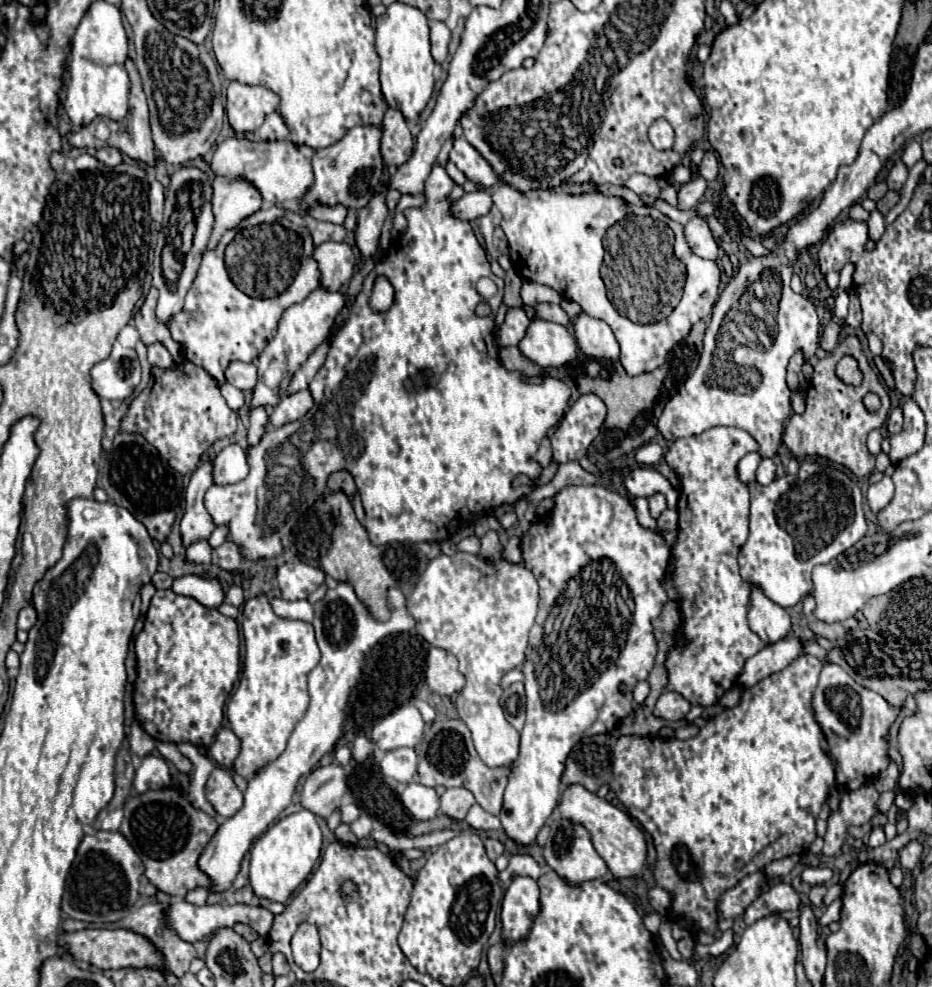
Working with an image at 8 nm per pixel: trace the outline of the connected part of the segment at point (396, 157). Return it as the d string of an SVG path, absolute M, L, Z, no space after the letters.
M387 109L381 123L381 157L387 165L403 165L413 153L413 137L403 115L395 109Z

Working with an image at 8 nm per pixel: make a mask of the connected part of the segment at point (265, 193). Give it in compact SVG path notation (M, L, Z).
M233 137L225 139L219 143L211 169L217 175L223 175L227 179L245 179L253 183L253 187L261 193L263 203L267 207L281 205L283 201L291 201L301 197L313 183L313 171L311 171L311 157L313 149L311 147L295 147L289 139L285 141L249 141L247 137Z

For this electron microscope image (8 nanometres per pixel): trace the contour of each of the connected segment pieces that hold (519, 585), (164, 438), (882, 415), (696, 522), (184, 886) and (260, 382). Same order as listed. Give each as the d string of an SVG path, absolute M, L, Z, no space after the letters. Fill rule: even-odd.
M457 551L455 555L439 555L435 557L425 573L419 577L415 589L407 597L407 611L413 615L417 623L417 633L431 645L453 653L459 659L459 671L465 677L465 687L457 693L455 709L459 719L467 723L473 733L473 743L479 757L489 767L507 767L515 761L519 753L519 733L517 729L505 719L503 707L499 697L503 693L499 681L503 675L517 665L525 663L525 649L527 649L527 635L535 623L537 615L537 579L523 563L509 563L505 559L499 561L485 561L479 555Z
M183 361L183 363L175 363L169 369L161 369L161 367L151 367L151 379L153 383L149 387L145 387L127 407L125 417L121 419L121 431L125 433L139 433L145 437L147 443L151 443L153 447L157 447L157 451L161 453L161 457L165 457L169 461L169 465L179 471L181 475L185 473L193 473L197 469L197 463L201 459L201 455L219 439L229 437L235 433L237 427L237 413L233 409L227 407L221 391L219 391L219 381L213 379L209 373L205 373L205 369L201 369L199 365L193 365L191 361Z
M849 335L841 345L837 345L837 349L831 355L827 355L815 365L815 373L811 377L809 391L807 391L807 411L803 415L793 415L789 419L783 433L783 443L795 457L819 455L831 459L833 463L845 465L857 477L867 477L875 469L875 457L869 453L865 441L869 431L879 429L885 423L887 411L889 411L889 395L885 387L879 383L875 371L869 367L859 339L855 335ZM845 355L851 355L859 365L859 371L863 373L863 381L859 387L845 385L835 375L835 365ZM867 393L875 393L881 399L881 407L877 411L869 411L863 405L863 397Z
M713 427L713 429L707 429L705 433L699 433L697 437L685 437L685 439L677 439L671 443L669 451L665 453L665 461L669 467L673 467L673 471L677 473L679 481L681 481L681 493L679 493L679 531L677 531L677 539L673 543L673 549L671 549L671 569L669 573L665 573L663 577L663 587L669 595L671 601L675 601L679 605L679 611L681 611L681 637L683 637L683 649L681 645L673 645L667 653L667 659L665 659L665 671L669 675L669 681L667 681L667 689L671 691L677 691L681 693L683 697L687 697L693 705L713 705L717 703L735 683L737 675L741 673L745 661L749 657L753 657L757 651L761 651L765 647L765 643L749 629L749 623L747 623L747 607L749 607L749 593L751 593L751 587L749 583L745 583L739 575L739 565L737 565L737 553L739 553L739 547L747 541L747 535L749 535L749 491L747 491L747 485L739 481L737 477L737 463L741 461L743 455L747 455L749 451L757 451L757 441L753 441L753 437L749 437L749 433L745 433L743 429L737 429L737 427Z
M171 787L127 797L123 813L119 831L139 853L145 867L145 877L159 891L171 897L185 897L185 893L195 887L211 887L209 879L199 871L197 859L203 847L215 835L219 827L217 819L209 817L201 809L195 809L177 789Z
M315 289L313 293L309 293L309 297L305 301L291 305L283 313L277 335L267 343L267 347L257 357L259 379L257 379L257 385L253 387L253 397L249 403L251 409L255 409L255 407L273 409L281 401L281 397L285 395L285 389L289 387L293 373L307 361L307 357L315 351L315 347L321 345L323 339L329 335L329 329L335 323L335 317L343 309L343 305L345 305L343 293Z

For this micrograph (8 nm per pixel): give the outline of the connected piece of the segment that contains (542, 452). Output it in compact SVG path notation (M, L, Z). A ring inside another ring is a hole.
M545 437L541 441L541 447L539 447L537 455L535 455L535 461L539 461L539 463L551 463L551 443L549 443L549 437Z

